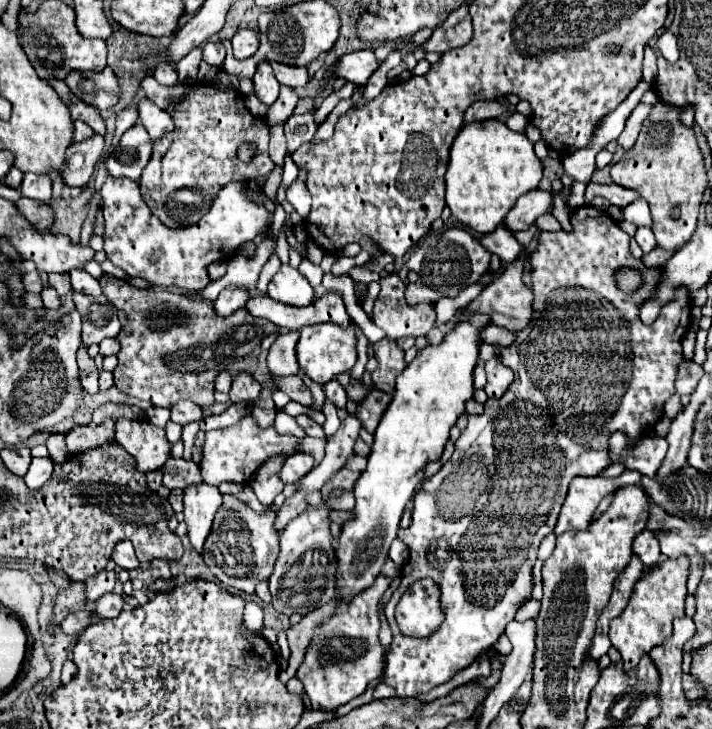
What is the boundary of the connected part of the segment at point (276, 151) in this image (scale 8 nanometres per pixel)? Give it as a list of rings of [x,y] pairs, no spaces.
[[[273,126],[271,128],[268,152],[275,165],[284,165],[283,159],[287,152],[287,144],[285,134],[283,134],[283,126]]]

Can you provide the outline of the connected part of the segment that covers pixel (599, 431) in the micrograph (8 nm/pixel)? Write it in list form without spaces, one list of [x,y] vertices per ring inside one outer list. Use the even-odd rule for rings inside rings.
[[[581,206],[571,214],[571,224],[575,228],[573,234],[567,234],[563,230],[559,232],[543,232],[541,234],[541,244],[539,250],[531,256],[531,264],[533,264],[533,294],[535,294],[535,302],[533,302],[533,312],[535,312],[535,320],[521,332],[517,332],[517,344],[511,348],[499,348],[499,360],[509,366],[515,372],[515,380],[511,384],[511,388],[497,400],[489,400],[485,404],[485,414],[481,416],[469,416],[469,424],[467,428],[461,432],[457,444],[455,444],[455,452],[451,456],[451,460],[429,480],[423,480],[423,488],[421,492],[415,496],[415,510],[413,510],[413,522],[407,530],[399,530],[399,538],[407,544],[409,548],[409,560],[403,566],[403,582],[401,586],[395,590],[393,598],[389,600],[389,604],[385,606],[385,616],[387,622],[393,630],[393,642],[391,642],[391,650],[387,652],[387,666],[385,666],[385,678],[383,682],[387,686],[393,686],[397,696],[417,696],[419,692],[429,692],[431,688],[447,682],[449,678],[453,678],[459,670],[467,668],[485,648],[493,646],[497,642],[497,638],[505,632],[507,622],[511,622],[517,614],[517,610],[521,608],[523,602],[531,600],[531,590],[533,590],[533,564],[537,560],[537,548],[539,542],[553,532],[559,510],[565,502],[567,496],[567,486],[569,482],[577,476],[577,474],[601,474],[605,468],[611,466],[611,458],[609,458],[609,436],[615,432],[623,432],[631,444],[635,444],[639,438],[643,438],[649,430],[655,428],[657,420],[663,416],[663,406],[665,402],[675,394],[675,378],[677,378],[677,364],[681,362],[681,340],[687,334],[689,326],[691,326],[691,302],[689,302],[689,290],[687,288],[677,288],[677,296],[675,300],[671,300],[669,304],[665,304],[665,308],[661,308],[659,318],[651,324],[645,326],[641,322],[641,318],[637,316],[637,308],[641,306],[641,300],[649,300],[649,296],[653,296],[653,284],[657,284],[657,280],[661,280],[661,268],[647,268],[643,264],[643,260],[635,260],[631,256],[629,250],[629,234],[603,210],[591,208],[591,206]],[[619,266],[633,266],[643,274],[645,284],[639,290],[639,296],[625,296],[623,292],[617,290],[617,286],[613,284],[613,274]],[[559,426],[571,426],[573,428],[573,436],[569,438],[567,434],[563,434],[559,430]],[[419,578],[433,578],[441,584],[441,604],[445,608],[445,622],[441,624],[441,628],[437,632],[433,632],[431,638],[419,640],[419,638],[411,638],[399,632],[397,622],[395,622],[395,606],[399,602],[399,598],[405,592],[405,586],[413,584]]]

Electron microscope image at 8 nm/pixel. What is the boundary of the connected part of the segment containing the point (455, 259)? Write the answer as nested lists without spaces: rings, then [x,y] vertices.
[[[449,228],[449,230],[443,230],[441,234],[427,234],[417,242],[403,270],[399,270],[399,276],[403,274],[403,280],[407,278],[409,270],[413,270],[419,276],[415,284],[407,284],[407,290],[405,290],[407,302],[409,304],[419,304],[423,300],[437,302],[439,298],[445,298],[445,296],[451,296],[451,298],[457,296],[461,290],[475,284],[489,270],[489,260],[491,260],[491,254],[467,230]]]

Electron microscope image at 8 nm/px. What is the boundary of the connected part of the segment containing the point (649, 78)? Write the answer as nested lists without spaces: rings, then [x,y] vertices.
[[[647,46],[645,48],[645,60],[643,60],[643,80],[647,84],[653,86],[653,80],[655,80],[655,74],[657,74],[657,64],[655,64],[655,52]]]

